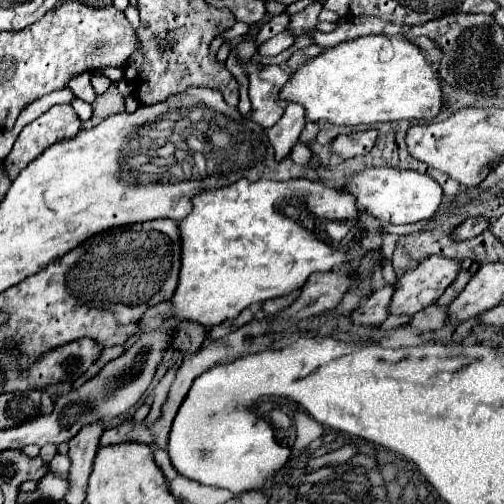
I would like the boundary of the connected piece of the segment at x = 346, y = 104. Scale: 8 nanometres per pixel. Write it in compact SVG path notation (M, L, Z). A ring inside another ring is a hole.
M362 36L326 48L324 54L308 58L278 92L282 102L298 102L306 110L308 122L330 122L338 126L368 126L394 120L430 120L442 108L442 88L436 68L426 62L418 46L402 36Z

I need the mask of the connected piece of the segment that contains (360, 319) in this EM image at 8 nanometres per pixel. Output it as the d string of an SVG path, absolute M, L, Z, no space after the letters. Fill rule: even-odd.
M384 286L380 290L374 290L374 294L352 312L352 324L358 326L380 326L388 318L388 304L392 300L394 288Z

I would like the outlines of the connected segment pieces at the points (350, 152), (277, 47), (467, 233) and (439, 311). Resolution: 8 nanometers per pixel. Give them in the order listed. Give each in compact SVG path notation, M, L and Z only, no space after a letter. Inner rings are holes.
M366 130L366 132L354 132L354 134L340 134L332 140L332 150L340 154L342 158L356 158L364 156L372 150L376 142L376 130Z
M280 32L280 34L276 34L274 38L270 38L268 42L262 44L262 46L258 48L258 54L262 54L262 56L276 56L276 54L280 54L282 50L290 48L290 46L294 44L294 40L296 40L294 34Z
M476 216L476 218L468 218L464 224L460 224L460 226L454 230L452 238L456 238L456 240L474 238L474 236L482 234L482 232L484 232L488 226L490 226L490 220L488 220L488 218L482 218L482 216Z
M428 306L426 310L420 310L418 314L414 314L410 318L410 326L420 330L420 332L430 332L430 330L438 330L446 320L446 312L440 306Z

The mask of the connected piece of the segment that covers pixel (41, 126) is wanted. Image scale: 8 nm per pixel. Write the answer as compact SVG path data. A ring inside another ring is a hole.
M52 106L46 114L36 118L32 124L24 126L12 152L4 158L4 166L14 180L22 168L26 168L36 156L40 156L48 146L74 138L82 128L80 118L74 114L72 106Z

